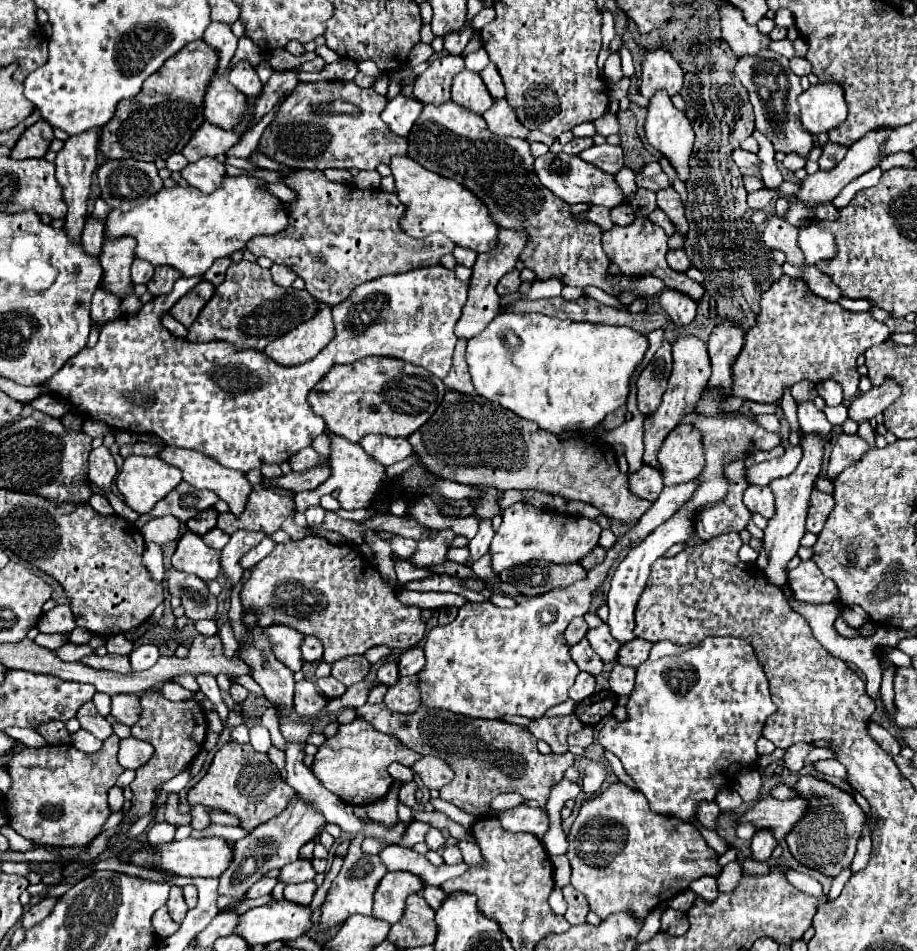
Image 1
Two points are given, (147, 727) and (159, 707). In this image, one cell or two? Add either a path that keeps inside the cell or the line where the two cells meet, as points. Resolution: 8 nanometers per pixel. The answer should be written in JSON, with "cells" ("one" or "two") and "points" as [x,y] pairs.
{"cells":"one","points":[[155,725]]}

